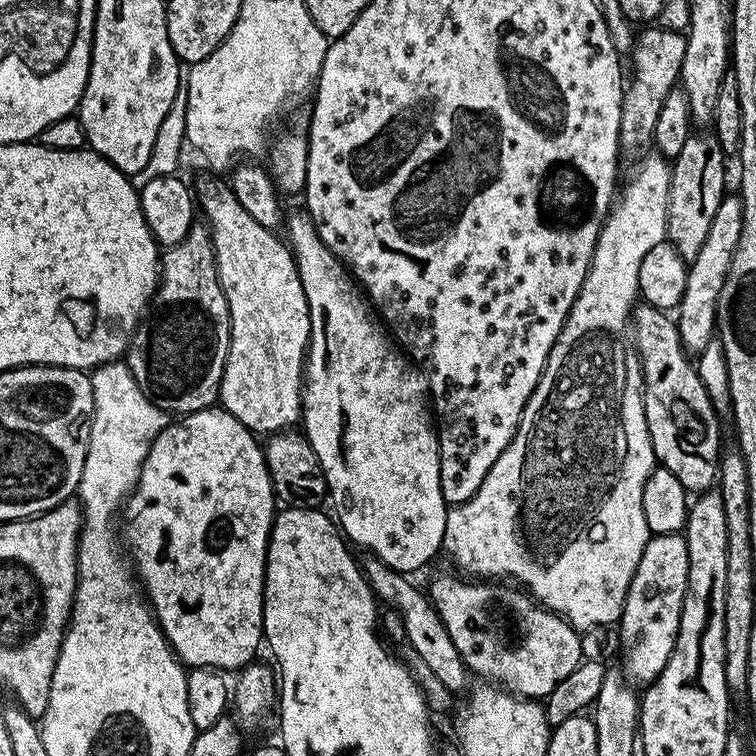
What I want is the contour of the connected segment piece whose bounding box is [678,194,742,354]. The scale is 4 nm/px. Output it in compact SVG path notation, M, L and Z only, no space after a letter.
M726 194L722 202L718 202L718 211L706 234L706 242L698 258L694 258L687 265L688 277L684 299L678 307L678 323L680 337L689 353L704 352L708 343L713 343L716 331L716 307L718 294L722 294L722 284L726 282L726 274L730 270L730 262L734 252L738 250L738 240L742 238L742 202L739 195Z

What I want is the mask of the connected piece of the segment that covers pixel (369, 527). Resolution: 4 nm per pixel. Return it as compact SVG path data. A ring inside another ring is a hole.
M305 210L294 211L285 219L284 227L288 230L287 243L292 254L296 258L296 269L302 282L302 290L306 294L306 302L310 310L310 326L312 336L308 340L308 355L306 357L306 371L304 374L304 394L302 397L302 432L307 437L314 453L318 456L318 462L325 474L328 483L327 495L332 498L332 504L336 507L335 519L342 529L343 535L353 545L361 544L371 555L376 556L386 566L390 566L396 572L413 574L423 564L428 564L436 556L436 551L441 551L444 543L444 531L446 530L446 518L449 505L442 498L442 486L440 485L440 438L434 427L434 412L430 407L430 393L428 391L428 378L420 371L417 365L394 343L393 337L386 331L385 325L378 319L367 295L362 291L359 283L354 279L347 267L328 249L326 242L318 234L313 224L312 216Z

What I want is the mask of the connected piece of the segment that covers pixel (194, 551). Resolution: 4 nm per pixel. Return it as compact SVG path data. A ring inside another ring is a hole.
M219 406L204 408L200 412L189 412L181 415L179 418L173 419L166 427L158 434L158 438L154 438L154 442L150 446L150 450L146 454L146 462L140 471L140 480L136 487L133 488L131 496L128 497L126 505L122 510L122 518L126 520L126 532L123 531L123 539L126 541L127 551L130 553L130 559L134 565L134 570L138 575L139 581L142 583L142 590L150 601L150 607L156 614L156 620L160 623L160 628L164 631L164 637L168 639L168 645L172 647L176 657L180 659L181 664L189 669L193 668L219 668L227 670L227 668L236 668L235 670L243 670L257 659L256 651L262 648L264 640L264 563L268 560L268 535L272 532L272 522L276 518L278 511L278 499L275 490L272 488L271 476L268 473L267 462L264 460L264 449L261 441L247 428L242 426L242 422L238 422L238 418L234 418L230 413L225 412Z

